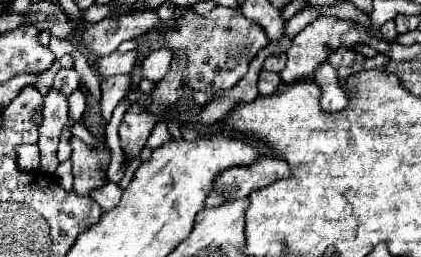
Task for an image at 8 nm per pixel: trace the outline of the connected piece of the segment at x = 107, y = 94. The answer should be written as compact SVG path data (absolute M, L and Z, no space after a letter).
M114 75L114 77L102 79L102 83L100 83L100 91L102 91L100 109L102 109L102 121L104 123L110 121L114 107L126 97L130 87L132 87L130 75Z

